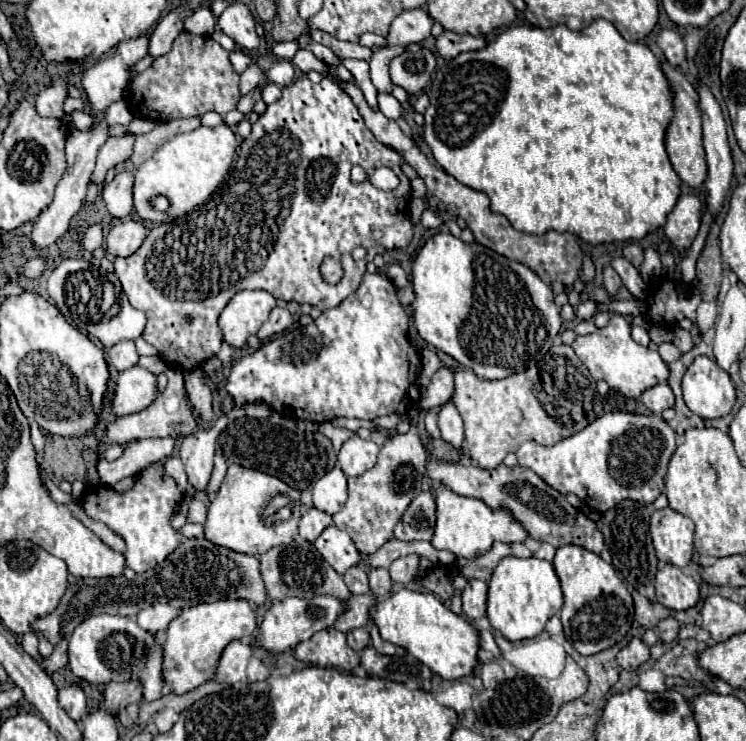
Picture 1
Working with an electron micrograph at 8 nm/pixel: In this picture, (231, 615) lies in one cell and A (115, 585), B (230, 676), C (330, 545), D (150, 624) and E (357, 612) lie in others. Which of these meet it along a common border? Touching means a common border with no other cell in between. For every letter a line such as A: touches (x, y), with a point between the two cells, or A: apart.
A: touches (218, 600)
B: touches (221, 653)
C: apart
D: touches (172, 620)
E: apart

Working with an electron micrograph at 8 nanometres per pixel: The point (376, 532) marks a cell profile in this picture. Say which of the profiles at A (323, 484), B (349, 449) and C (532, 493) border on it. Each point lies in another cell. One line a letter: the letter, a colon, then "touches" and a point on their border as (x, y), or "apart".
A: touches (346, 498)
B: touches (368, 468)
C: touches (425, 468)

